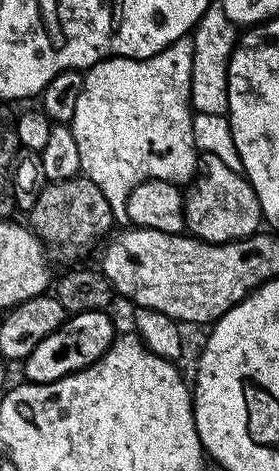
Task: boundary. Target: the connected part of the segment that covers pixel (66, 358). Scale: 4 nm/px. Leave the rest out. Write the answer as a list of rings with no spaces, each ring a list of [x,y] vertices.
[[[102,310],[71,315],[64,325],[59,326],[50,336],[46,336],[46,340],[39,342],[34,348],[34,352],[30,352],[30,356],[23,359],[22,366],[24,366],[25,374],[23,377],[29,382],[53,382],[68,374],[76,374],[88,366],[93,366],[108,351],[110,344],[118,336],[118,329],[116,330],[110,315],[111,313]]]

